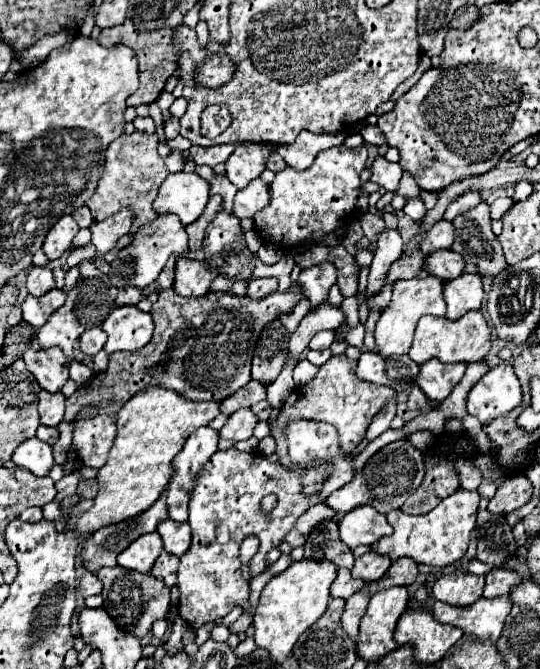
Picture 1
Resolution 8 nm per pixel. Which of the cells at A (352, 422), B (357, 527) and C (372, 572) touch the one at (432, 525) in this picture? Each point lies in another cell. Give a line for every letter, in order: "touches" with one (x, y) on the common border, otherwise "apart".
A: apart
B: touches (386, 535)
C: touches (382, 554)

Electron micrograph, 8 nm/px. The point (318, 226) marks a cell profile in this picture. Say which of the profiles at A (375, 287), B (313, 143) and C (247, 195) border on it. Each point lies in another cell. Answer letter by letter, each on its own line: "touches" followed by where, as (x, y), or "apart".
A: apart
B: touches (313, 159)
C: touches (268, 204)

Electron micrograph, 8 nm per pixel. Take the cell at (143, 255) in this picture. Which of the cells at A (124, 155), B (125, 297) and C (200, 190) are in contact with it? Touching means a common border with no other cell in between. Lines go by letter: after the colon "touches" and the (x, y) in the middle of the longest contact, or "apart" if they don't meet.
A: touches (145, 225)
B: touches (130, 286)
C: touches (175, 216)

